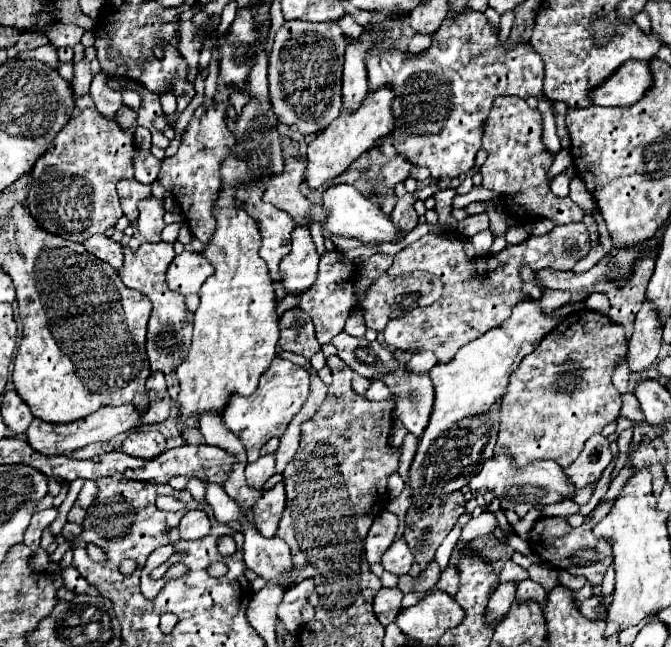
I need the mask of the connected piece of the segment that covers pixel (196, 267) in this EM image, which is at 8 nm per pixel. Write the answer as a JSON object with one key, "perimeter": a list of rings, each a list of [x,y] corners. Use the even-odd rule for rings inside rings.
{"perimeter":[[[184,250],[172,260],[166,274],[166,282],[172,292],[188,296],[188,294],[200,292],[204,280],[210,274],[212,274],[212,264],[208,264],[204,256],[200,256],[198,252]]]}

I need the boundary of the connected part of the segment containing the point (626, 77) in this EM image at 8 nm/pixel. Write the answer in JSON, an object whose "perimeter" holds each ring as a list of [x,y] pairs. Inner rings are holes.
{"perimeter":[[[632,60],[626,62],[610,76],[602,86],[592,90],[592,102],[598,106],[632,106],[636,100],[646,96],[648,88],[652,88],[652,72],[648,68],[650,62]]]}

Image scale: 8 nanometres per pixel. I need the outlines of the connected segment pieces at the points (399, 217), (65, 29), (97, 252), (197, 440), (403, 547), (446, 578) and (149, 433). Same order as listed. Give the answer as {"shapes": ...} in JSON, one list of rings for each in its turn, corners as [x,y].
{"shapes":[[[[406,194],[404,198],[400,198],[400,200],[396,202],[390,218],[392,218],[392,222],[396,222],[396,226],[398,226],[404,234],[416,228],[416,224],[418,224],[418,214],[416,214],[416,210],[414,210],[414,198],[412,198],[412,194]]],[[[56,24],[56,26],[52,26],[46,32],[46,36],[58,48],[62,48],[62,46],[76,46],[80,42],[82,34],[84,34],[84,30],[80,26],[68,26],[68,24]]],[[[98,234],[98,236],[92,236],[84,242],[84,248],[94,254],[96,258],[108,262],[112,268],[120,268],[122,266],[122,246],[114,240],[110,240],[108,236],[104,234]]],[[[188,424],[188,428],[182,432],[182,436],[184,436],[186,444],[202,444],[202,434],[196,428],[196,424]]],[[[400,538],[400,540],[396,540],[396,542],[384,552],[380,564],[384,566],[386,572],[392,572],[392,574],[396,574],[396,576],[404,576],[404,574],[410,572],[412,562],[414,562],[414,556],[412,556],[412,552],[410,552],[406,540]]],[[[448,566],[446,570],[442,570],[440,580],[436,584],[440,590],[448,592],[450,596],[454,596],[458,592],[458,570],[454,566]]],[[[134,430],[122,442],[120,450],[134,458],[152,460],[152,458],[160,456],[160,452],[166,450],[166,438],[154,430]]]]}

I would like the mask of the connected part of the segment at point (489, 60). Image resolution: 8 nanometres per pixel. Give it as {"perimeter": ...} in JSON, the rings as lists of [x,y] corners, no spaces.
{"perimeter":[[[466,8],[456,18],[446,18],[440,32],[432,36],[432,44],[428,50],[424,50],[424,54],[410,56],[408,52],[388,50],[384,54],[370,56],[366,60],[366,68],[370,92],[376,92],[384,86],[394,90],[392,146],[408,162],[416,166],[428,166],[432,178],[458,178],[474,166],[474,156],[482,148],[484,122],[488,120],[488,112],[498,96],[518,96],[522,100],[530,96],[542,98],[544,64],[540,56],[530,44],[520,44],[506,52],[504,46],[498,44],[498,36],[490,30],[486,16],[472,8]]]}

